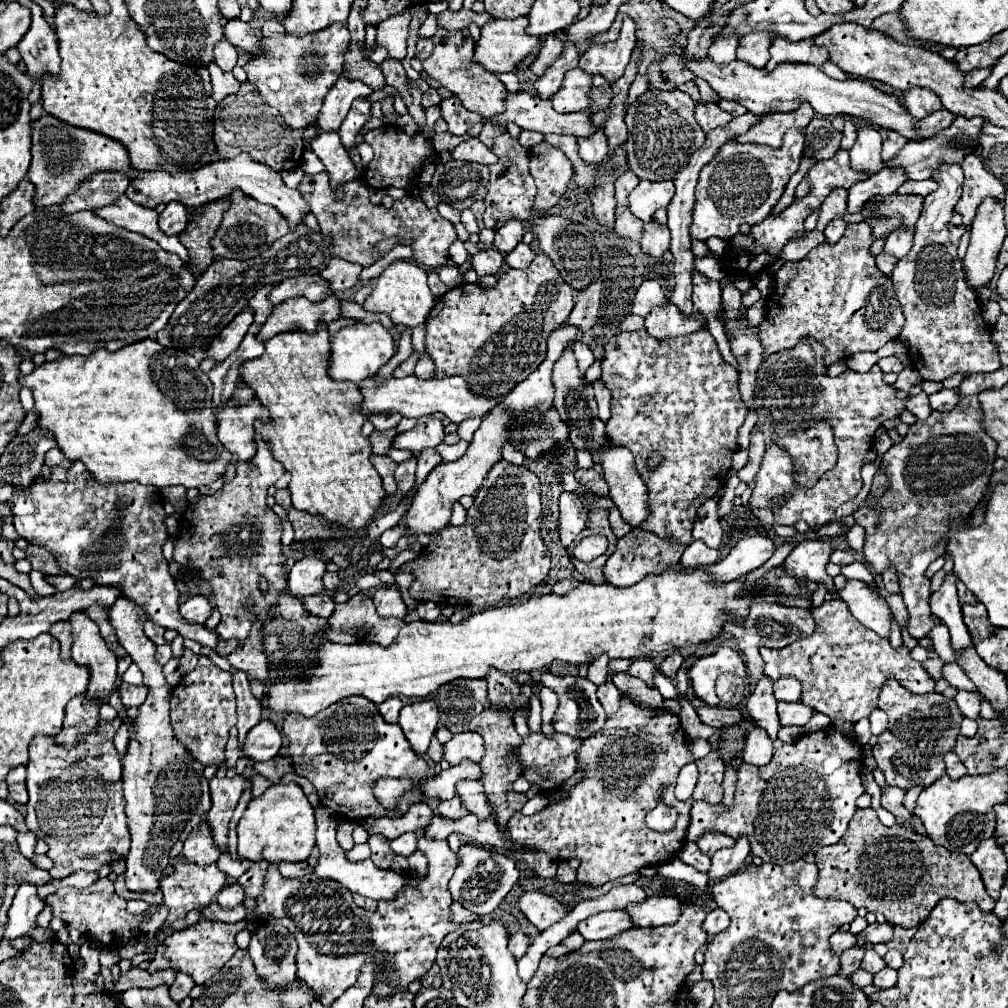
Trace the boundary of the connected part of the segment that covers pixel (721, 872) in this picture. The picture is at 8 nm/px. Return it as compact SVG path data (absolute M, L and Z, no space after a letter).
M742 835L736 839L736 843L732 847L720 849L712 855L712 869L710 869L708 877L712 881L720 881L720 879L736 873L744 865L748 853L750 853L750 843L748 843L748 837Z

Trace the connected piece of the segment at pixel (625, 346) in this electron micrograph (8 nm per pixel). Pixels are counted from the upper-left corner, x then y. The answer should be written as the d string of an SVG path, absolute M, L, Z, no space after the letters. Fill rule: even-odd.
M644 329L614 335L604 347L602 377L612 393L612 417L606 421L606 435L610 441L628 447L636 459L640 477L648 487L648 519L640 525L662 539L670 539L688 547L692 539L692 525L698 507L724 487L730 473L732 455L738 451L736 435L746 419L746 405L738 391L738 371L728 365L716 349L714 337L708 329L700 329L684 339L652 339ZM652 451L664 455L664 463L648 471L646 461Z

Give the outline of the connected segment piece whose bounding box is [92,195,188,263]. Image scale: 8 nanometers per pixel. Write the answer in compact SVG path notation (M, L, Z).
M120 195L112 207L100 207L100 211L92 211L106 219L108 223L114 223L118 227L124 227L128 231L140 233L148 239L154 239L164 251L176 253L184 263L188 263L188 251L180 243L180 237L168 237L158 227L158 213L154 209L136 205L126 199L126 195Z

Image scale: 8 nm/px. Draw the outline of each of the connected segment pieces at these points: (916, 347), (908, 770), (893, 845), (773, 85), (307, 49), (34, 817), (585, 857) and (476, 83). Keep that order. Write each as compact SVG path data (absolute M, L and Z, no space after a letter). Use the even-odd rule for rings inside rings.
M940 163L940 167L936 169L936 175L932 179L936 179L938 189L932 191L930 195L926 195L926 199L924 199L924 209L922 209L922 215L916 223L914 247L910 249L910 253L906 257L902 257L896 263L896 267L892 271L894 291L898 295L902 309L904 309L904 315L906 315L906 323L902 327L900 339L908 343L910 361L918 369L922 379L944 381L954 373L960 373L964 377L968 377L972 373L992 373L1000 367L998 349L990 341L990 327L984 323L984 319L980 315L980 303L976 299L976 293L966 283L962 261L958 259L958 253L956 253L958 243L960 243L966 227L964 225L956 227L950 223L950 217L954 213L954 205L962 193L964 173L962 173L960 165Z
M888 679L884 685L878 707L890 717L888 729L878 737L878 745L872 747L872 755L878 769L884 773L890 787L910 789L914 785L928 787L944 775L944 755L954 749L960 733L962 717L954 699L946 699L940 693L914 695L904 689L896 679Z
M858 809L848 831L836 845L822 847L816 853L820 871L814 895L828 899L844 899L856 909L864 907L872 913L884 913L890 925L916 927L928 919L940 899L956 899L976 903L980 911L994 909L994 899L984 891L980 871L962 853L952 853L936 845L926 835L904 827L884 827L874 809Z
M692 59L686 61L686 69L690 69L694 75L708 81L708 85L722 97L736 101L744 105L754 115L764 115L772 111L792 111L800 107L804 101L808 101L814 109L814 113L822 117L834 117L834 115L846 115L854 119L862 119L870 125L892 129L902 133L910 141L922 141L922 137L916 133L916 121L908 109L902 105L902 101L896 95L886 95L878 89L874 89L868 81L862 79L846 79L836 81L828 75L824 75L822 69L814 65L802 65L802 63L780 63L772 73L766 69L756 69L744 61L732 61L726 65L716 65L712 59Z
M332 23L324 31L296 37L296 35L274 35L264 37L262 47L264 53L260 57L252 57L244 71L248 73L248 81L252 81L264 101L276 107L284 119L284 123L292 129L302 129L316 123L318 111L326 93L332 89L332 83L342 75L344 55L350 45L348 23Z
M116 717L114 721L100 719L96 731L90 731L84 741L76 747L66 749L54 741L54 737L36 735L30 743L30 761L28 761L28 793L30 801L26 803L26 821L28 829L48 843L48 857L54 861L50 869L52 879L64 879L70 873L84 869L84 871L98 871L102 865L110 865L114 861L126 859L130 851L130 833L126 827L126 813L124 813L124 795L122 795L122 777L120 777L120 755L112 743L116 731L120 729L122 719Z
M622 697L618 713L606 719L604 731L586 739L580 747L578 769L584 773L582 783L568 793L568 799L550 803L532 817L514 813L508 821L510 837L526 849L548 853L556 861L578 857L578 881L590 887L600 887L646 865L668 863L676 859L684 845L692 803L698 799L708 803L722 801L724 763L716 751L694 761L700 769L700 777L692 797L688 801L678 801L674 797L678 773L692 761L694 757L688 749L686 733L676 715L666 709L638 707L628 697ZM658 793L664 793L664 805L678 811L676 825L670 833L652 831L644 823L646 813L658 805Z
M438 29L436 35L432 37L432 41L434 41L434 51L424 61L424 71L430 77L434 77L442 87L452 91L468 111L474 111L482 117L496 117L496 115L504 113L504 99L508 97L508 91L494 73L486 71L484 67L480 67L472 61L474 39L470 37L468 29L464 29L464 31Z

